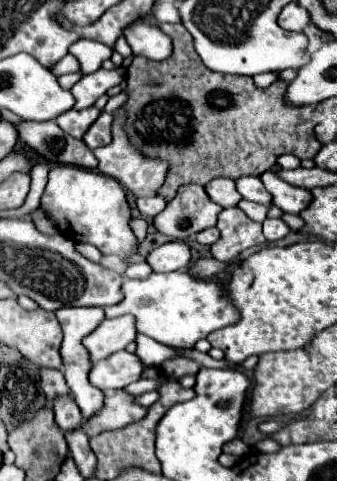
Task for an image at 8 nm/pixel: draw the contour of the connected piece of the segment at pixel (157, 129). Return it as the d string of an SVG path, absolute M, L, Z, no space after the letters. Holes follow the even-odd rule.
M171 25L171 39L173 39L173 55L165 61L151 61L147 57L133 57L133 63L127 69L127 101L121 105L125 113L125 133L129 143L149 159L163 159L169 163L169 173L159 187L157 195L165 201L175 197L175 191L187 183L207 185L213 177L229 177L239 179L243 175L259 176L269 171L277 157L291 153L299 159L313 159L315 153L321 149L321 143L315 139L313 127L315 107L287 107L283 103L283 91L287 83L275 81L267 89L257 89L251 77L241 75L223 75L209 71L199 55L195 53L191 33L183 25ZM209 155L219 157L221 165L213 173L201 171L201 161Z

